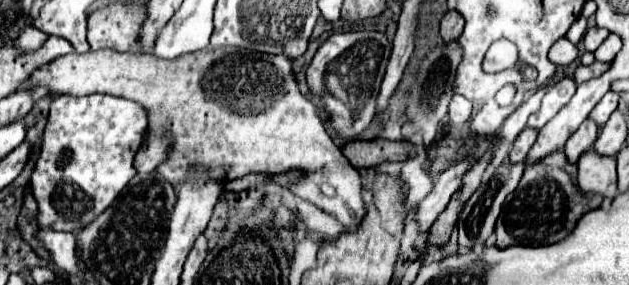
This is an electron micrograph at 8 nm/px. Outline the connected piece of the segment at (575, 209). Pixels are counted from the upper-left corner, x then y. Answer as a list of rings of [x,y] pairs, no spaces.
[[[563,150],[549,154],[537,164],[531,164],[525,168],[523,178],[513,192],[513,198],[507,198],[507,204],[503,206],[503,218],[499,216],[499,226],[495,228],[497,234],[497,248],[507,248],[513,244],[519,246],[545,246],[563,240],[577,224],[577,220],[593,210],[599,208],[603,198],[601,196],[587,196],[577,188],[575,182],[577,166],[569,164]]]

